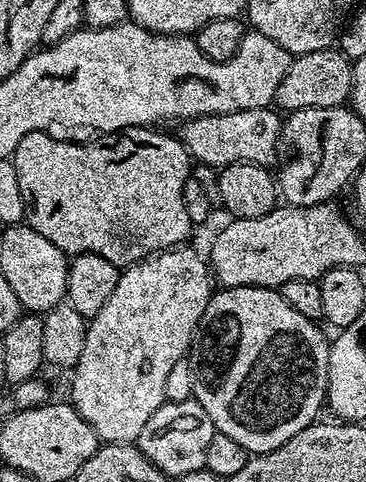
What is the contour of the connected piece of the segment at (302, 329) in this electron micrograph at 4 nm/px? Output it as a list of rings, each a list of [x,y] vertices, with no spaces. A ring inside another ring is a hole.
[[[227,286],[211,293],[188,361],[194,381],[193,399],[208,412],[217,433],[244,444],[251,455],[267,454],[319,417],[318,409],[323,409],[326,401],[331,339],[318,325],[315,319],[296,312],[281,292],[269,286]]]

